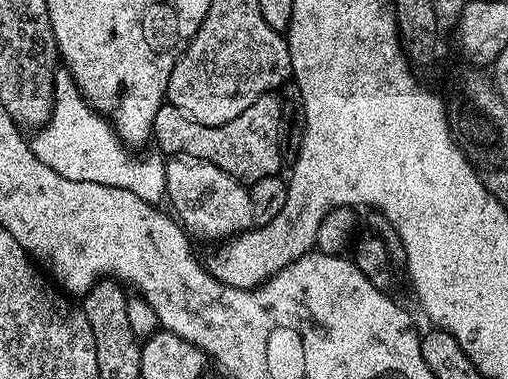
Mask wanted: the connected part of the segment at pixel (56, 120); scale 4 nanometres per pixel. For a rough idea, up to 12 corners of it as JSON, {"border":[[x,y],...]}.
{"border":[[72,80],[55,81],[31,152],[65,179],[166,198],[166,163],[125,146]]}

